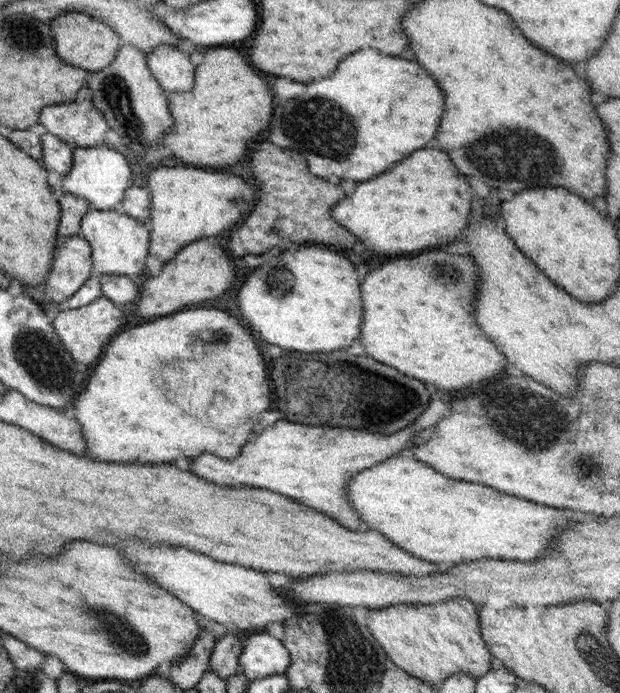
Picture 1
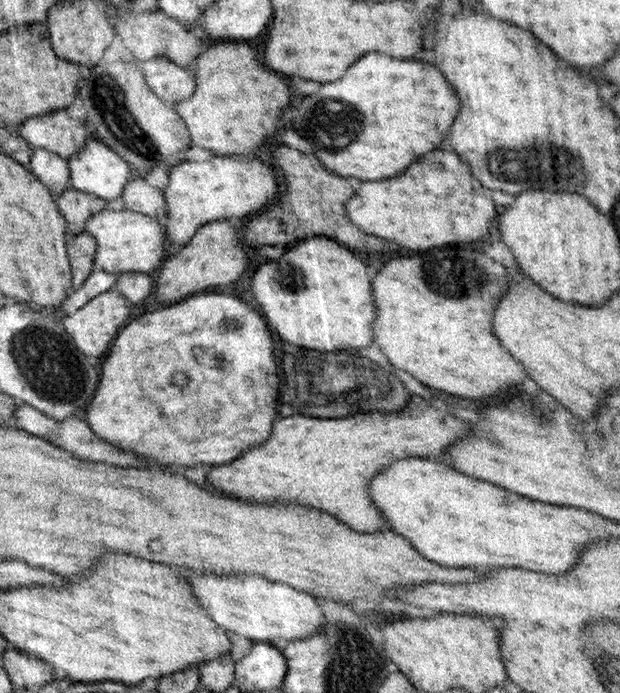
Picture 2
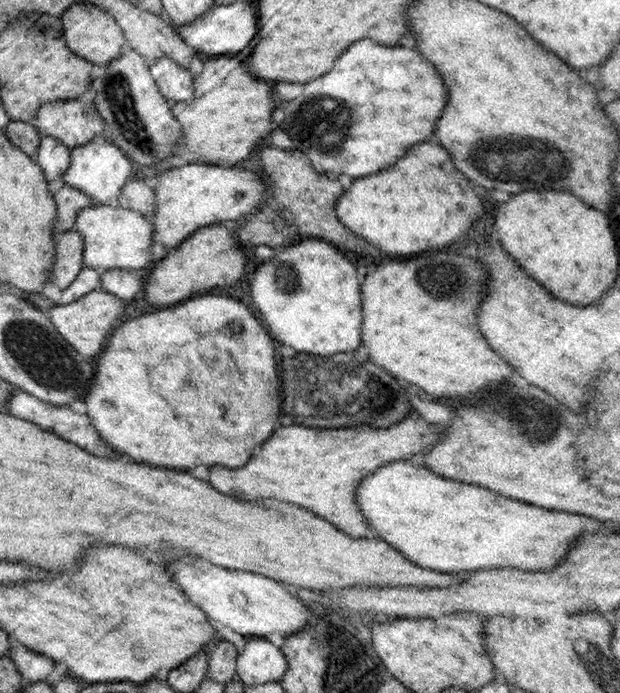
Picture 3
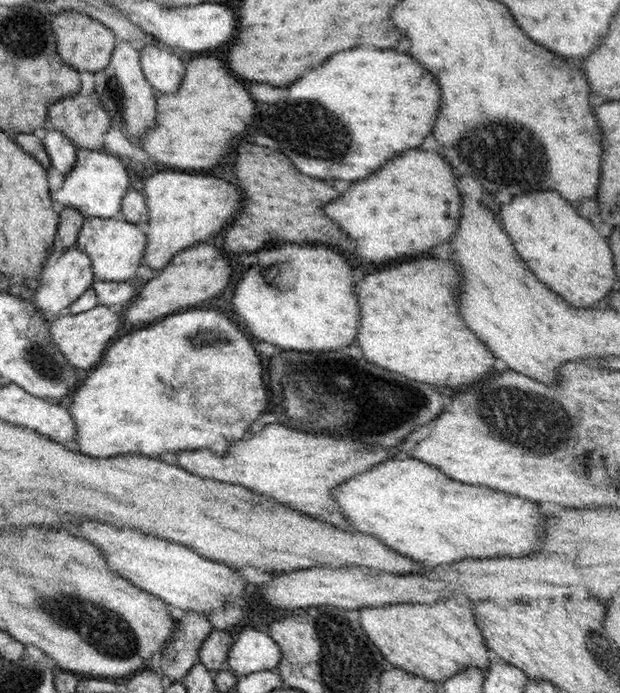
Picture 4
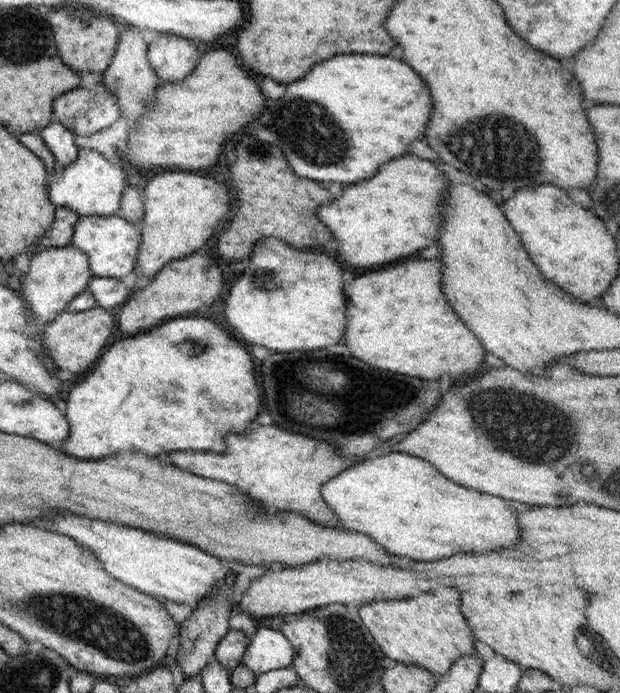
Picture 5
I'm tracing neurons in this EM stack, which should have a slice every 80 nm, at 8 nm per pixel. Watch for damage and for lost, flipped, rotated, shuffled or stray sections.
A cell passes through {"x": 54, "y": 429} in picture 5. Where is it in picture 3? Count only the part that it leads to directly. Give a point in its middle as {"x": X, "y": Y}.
{"x": 77, "y": 428}

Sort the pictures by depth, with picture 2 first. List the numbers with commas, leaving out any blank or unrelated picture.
2, 3, 1, 4, 5

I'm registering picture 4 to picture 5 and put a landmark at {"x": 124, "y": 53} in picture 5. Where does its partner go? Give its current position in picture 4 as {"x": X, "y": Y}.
{"x": 119, "y": 55}

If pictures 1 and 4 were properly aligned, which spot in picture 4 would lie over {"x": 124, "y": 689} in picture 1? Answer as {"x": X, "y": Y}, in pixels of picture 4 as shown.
{"x": 114, "y": 687}

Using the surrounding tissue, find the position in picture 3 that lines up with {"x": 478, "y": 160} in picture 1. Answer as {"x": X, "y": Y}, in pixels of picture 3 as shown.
{"x": 473, "y": 159}

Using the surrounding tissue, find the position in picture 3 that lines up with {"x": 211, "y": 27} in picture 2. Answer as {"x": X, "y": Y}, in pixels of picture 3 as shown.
{"x": 209, "y": 40}

